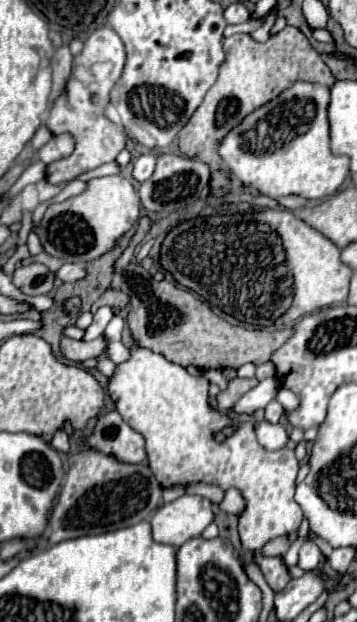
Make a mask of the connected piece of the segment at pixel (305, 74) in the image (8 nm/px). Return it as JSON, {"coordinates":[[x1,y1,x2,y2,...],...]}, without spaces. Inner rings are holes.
{"coordinates":[[285,26,277,36,259,44,255,40,225,40,225,62,219,68,217,82,207,90,199,108,191,114,187,124,179,132,179,148,185,156,197,156,211,166,211,194,225,194,221,188,227,178,221,172,221,158,217,158,217,142,233,128,245,114,277,98,281,90,287,90,295,80,319,82,327,88,335,84,335,78,317,50,309,50,307,36,293,26]]}

